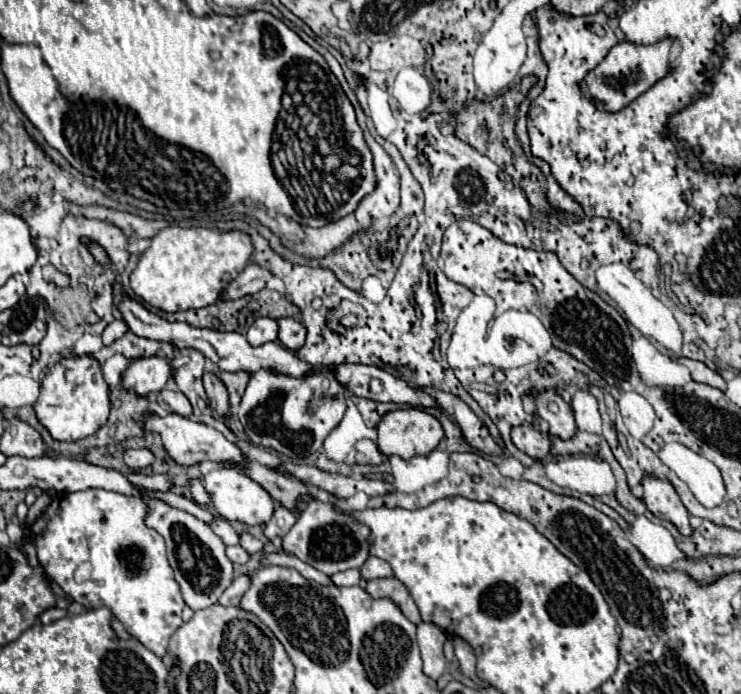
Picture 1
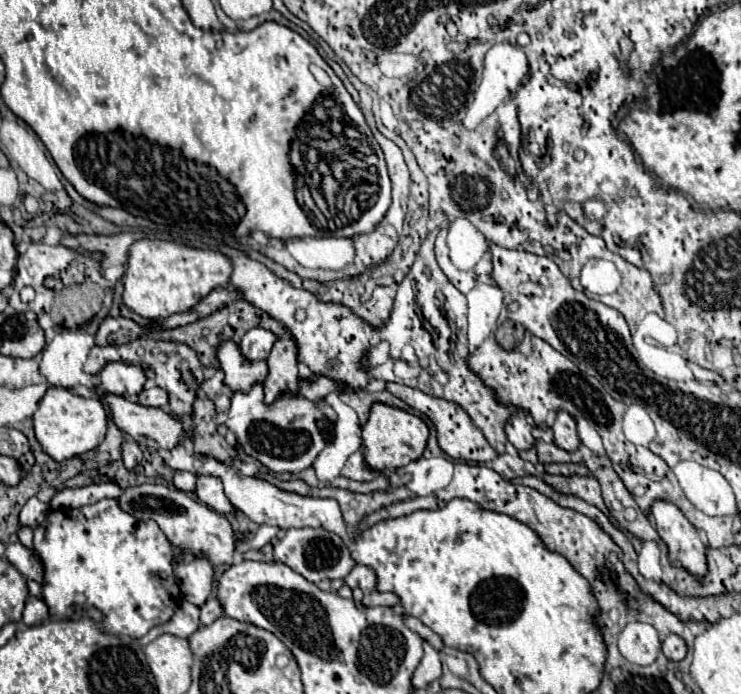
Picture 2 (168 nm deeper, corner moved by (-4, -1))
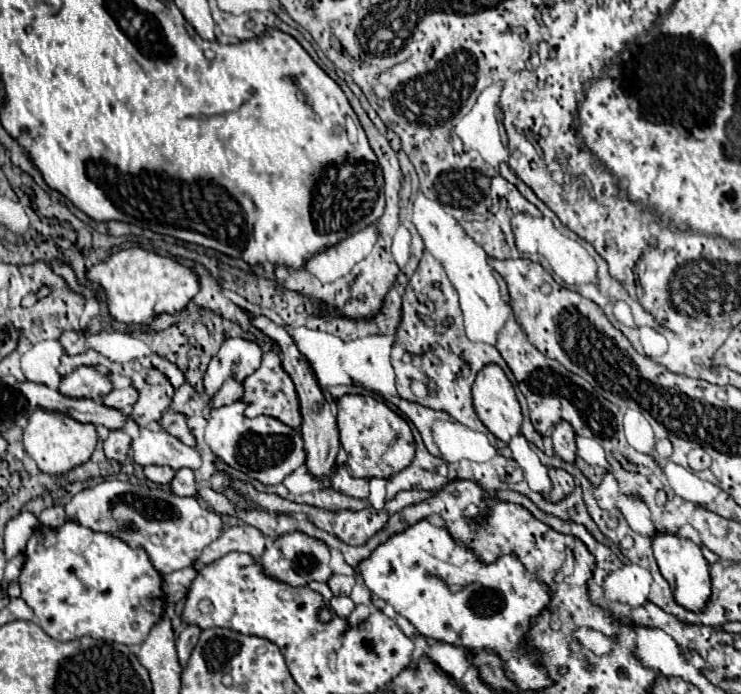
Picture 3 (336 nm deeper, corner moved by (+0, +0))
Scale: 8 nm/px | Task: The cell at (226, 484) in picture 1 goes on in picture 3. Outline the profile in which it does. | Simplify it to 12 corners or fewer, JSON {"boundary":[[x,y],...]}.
{"boundary":[[183,467],[171,479],[171,491],[195,497],[193,471]]}

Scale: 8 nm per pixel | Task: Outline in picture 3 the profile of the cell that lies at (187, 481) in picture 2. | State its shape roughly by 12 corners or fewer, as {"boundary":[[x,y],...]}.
{"boundary":[[145,465],[143,473],[149,481],[167,485],[173,479],[171,467]]}

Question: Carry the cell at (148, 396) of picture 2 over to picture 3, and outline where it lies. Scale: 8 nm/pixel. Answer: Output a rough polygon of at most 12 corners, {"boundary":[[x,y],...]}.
{"boundary":[[133,387],[115,389],[103,397],[103,405],[121,413],[137,401]]}

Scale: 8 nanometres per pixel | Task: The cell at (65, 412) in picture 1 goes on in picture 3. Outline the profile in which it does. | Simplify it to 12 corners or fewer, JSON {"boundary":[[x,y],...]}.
{"boundary":[[33,411],[23,447],[47,475],[89,461],[95,425]]}

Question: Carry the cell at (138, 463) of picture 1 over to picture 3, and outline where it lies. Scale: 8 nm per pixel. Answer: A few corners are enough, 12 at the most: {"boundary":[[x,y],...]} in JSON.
{"boundary":[[113,429],[103,441],[107,459],[125,461],[131,437]]}

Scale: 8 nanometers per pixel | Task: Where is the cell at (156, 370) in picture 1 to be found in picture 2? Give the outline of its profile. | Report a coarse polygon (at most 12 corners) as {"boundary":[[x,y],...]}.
{"boundary":[[113,362],[99,372],[101,388],[133,398],[143,392],[143,366]]}

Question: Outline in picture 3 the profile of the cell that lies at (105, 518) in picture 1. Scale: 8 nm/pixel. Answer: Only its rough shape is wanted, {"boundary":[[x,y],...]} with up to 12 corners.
{"boundary":[[37,527],[21,599],[59,641],[139,645],[163,615],[141,549]]}

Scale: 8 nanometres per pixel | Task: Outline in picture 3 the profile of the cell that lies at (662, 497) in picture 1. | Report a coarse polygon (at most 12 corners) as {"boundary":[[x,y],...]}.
{"boundary":[[653,537],[675,603],[701,613],[711,597],[709,563],[689,539]]}

